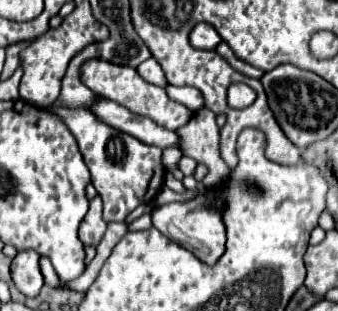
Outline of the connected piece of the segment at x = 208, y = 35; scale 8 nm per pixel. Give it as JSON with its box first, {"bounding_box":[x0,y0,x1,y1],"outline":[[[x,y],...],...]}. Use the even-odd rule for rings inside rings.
{"bounding_box":[189,23,221,49],"outline":[[[197,23],[189,33],[189,41],[195,49],[215,49],[221,43],[221,37],[209,23]]]}

